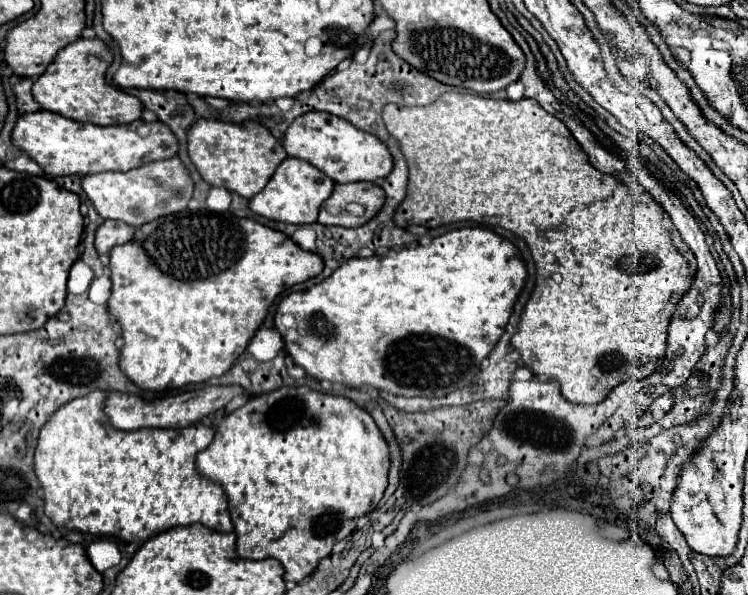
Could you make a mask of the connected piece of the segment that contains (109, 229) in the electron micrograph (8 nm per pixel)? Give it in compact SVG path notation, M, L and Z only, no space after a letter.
M104 221L98 231L96 231L96 251L98 255L106 261L108 257L108 251L116 245L122 245L122 243L128 243L132 239L132 233L134 233L134 227L130 225L124 225L120 221Z

